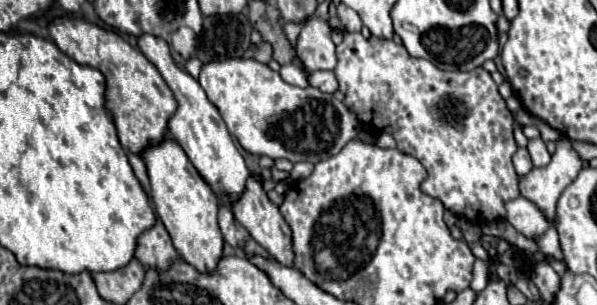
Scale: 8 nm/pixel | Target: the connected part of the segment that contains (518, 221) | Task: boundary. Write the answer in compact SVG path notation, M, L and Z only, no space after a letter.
M523 196L505 202L505 210L507 222L527 238L537 238L549 228L549 222L547 220L543 222L541 210Z

